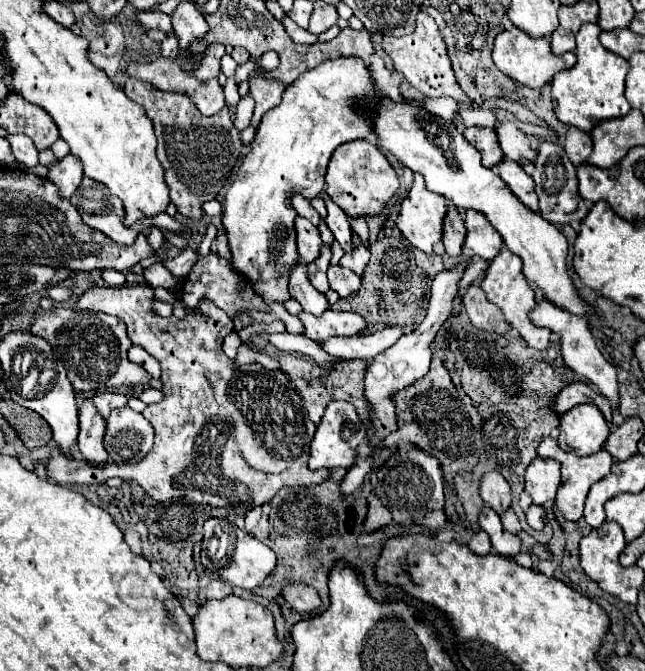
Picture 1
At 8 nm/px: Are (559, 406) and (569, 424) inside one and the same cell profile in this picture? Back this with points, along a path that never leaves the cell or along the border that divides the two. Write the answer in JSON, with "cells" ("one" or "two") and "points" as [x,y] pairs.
{"cells":"two","points":[[559,416],[576,405],[592,404],[596,405],[602,412],[604,419],[613,425]]}

